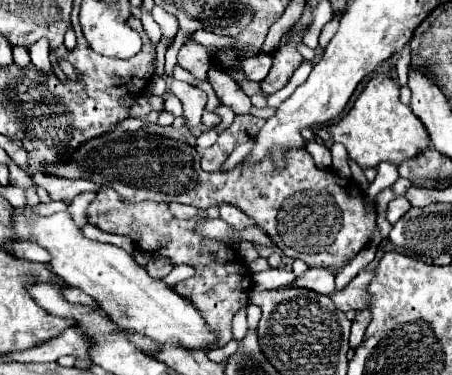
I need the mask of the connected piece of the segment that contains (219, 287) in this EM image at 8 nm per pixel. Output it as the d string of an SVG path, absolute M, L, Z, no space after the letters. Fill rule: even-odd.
M111 187L97 193L97 197L89 203L85 215L89 225L105 233L129 237L145 253L167 257L173 265L191 265L195 269L195 275L177 283L173 291L183 295L195 305L197 311L201 311L209 329L217 329L215 347L223 347L227 341L231 341L231 319L247 303L247 295L251 289L251 271L247 269L237 249L229 249L229 245L221 245L221 241L197 237L197 233L193 233L193 221L197 221L197 217L187 221L175 219L169 213L167 203L141 201L137 205L127 205Z

